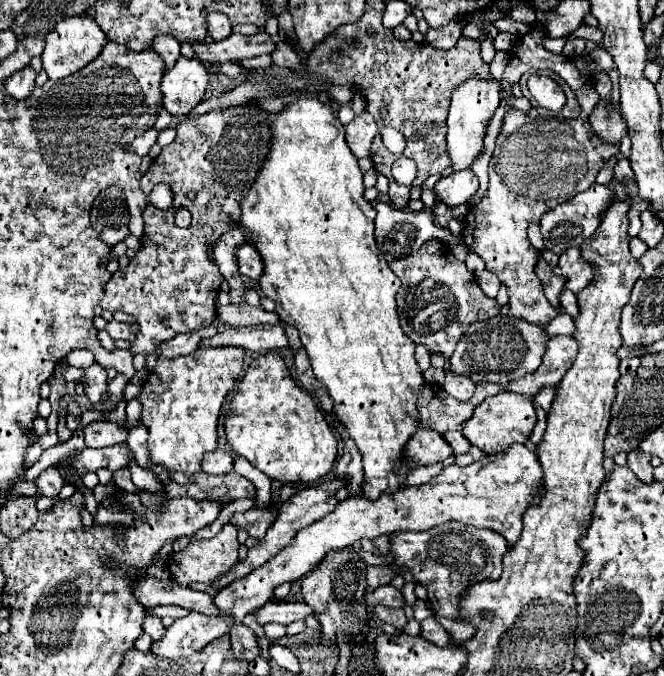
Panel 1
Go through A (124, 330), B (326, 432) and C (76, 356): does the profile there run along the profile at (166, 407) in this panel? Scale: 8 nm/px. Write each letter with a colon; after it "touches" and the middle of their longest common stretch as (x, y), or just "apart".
A: apart
B: touches (235, 386)
C: apart

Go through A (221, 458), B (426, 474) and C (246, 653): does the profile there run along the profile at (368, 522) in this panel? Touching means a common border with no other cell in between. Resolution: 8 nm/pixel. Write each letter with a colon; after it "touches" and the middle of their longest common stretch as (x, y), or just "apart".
A: apart
B: touches (426, 482)
C: touches (232, 625)

